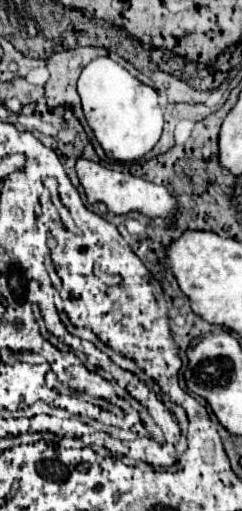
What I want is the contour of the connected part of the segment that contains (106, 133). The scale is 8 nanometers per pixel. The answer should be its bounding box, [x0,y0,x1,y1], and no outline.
[78,58,162,162]

